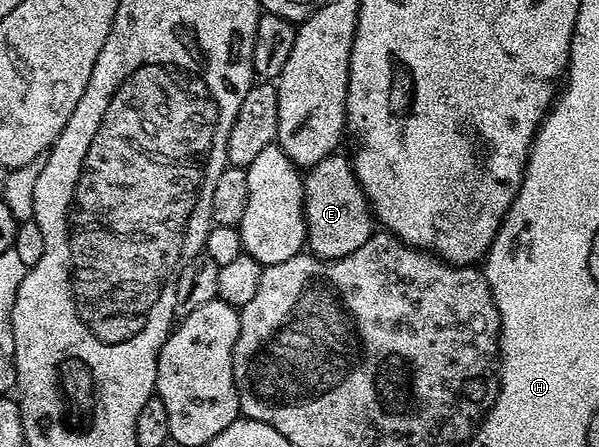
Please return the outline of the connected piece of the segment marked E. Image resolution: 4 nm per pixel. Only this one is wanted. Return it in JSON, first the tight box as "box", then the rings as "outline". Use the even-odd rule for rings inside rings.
{"box":[302,153,376,261],"outline":[[[333,153],[305,172],[302,181],[302,206],[306,213],[306,242],[309,254],[325,261],[348,257],[348,253],[356,253],[375,234],[376,220],[370,210],[370,204],[358,179],[354,176],[354,168],[351,160],[346,159],[341,153]]]}

